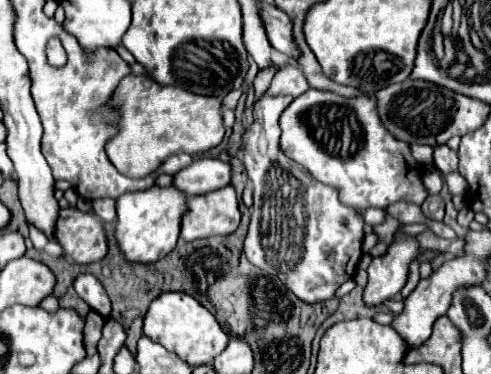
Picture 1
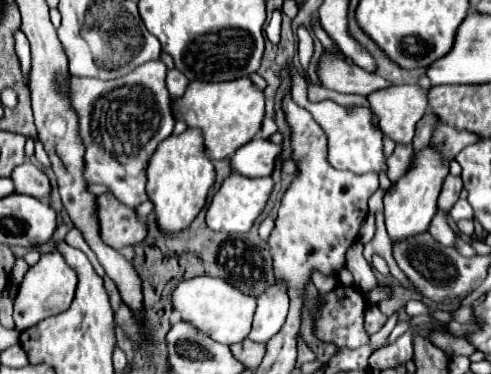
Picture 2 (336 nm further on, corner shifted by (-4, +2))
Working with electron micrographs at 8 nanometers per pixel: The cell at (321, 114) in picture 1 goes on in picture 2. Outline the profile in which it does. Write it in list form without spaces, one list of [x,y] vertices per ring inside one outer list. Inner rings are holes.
[[[292,62],[288,70],[292,82],[291,92],[294,102],[296,100],[296,104],[308,108],[308,112],[314,116],[314,120],[322,126],[322,130],[328,136],[328,162],[338,170],[348,170],[348,172],[356,172],[356,174],[384,170],[386,162],[384,162],[384,154],[382,154],[382,132],[372,126],[370,110],[364,106],[352,106],[352,110],[348,110],[346,106],[340,106],[332,100],[310,102],[306,98],[306,92],[299,90],[299,85],[307,85],[305,78],[298,73]]]

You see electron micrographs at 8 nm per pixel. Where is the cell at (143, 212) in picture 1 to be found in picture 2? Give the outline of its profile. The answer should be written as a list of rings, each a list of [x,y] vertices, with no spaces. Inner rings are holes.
[[[186,128],[182,134],[170,134],[162,140],[148,164],[148,198],[154,202],[160,230],[176,232],[186,228],[204,208],[214,182],[216,170],[204,150],[204,136],[200,130]]]

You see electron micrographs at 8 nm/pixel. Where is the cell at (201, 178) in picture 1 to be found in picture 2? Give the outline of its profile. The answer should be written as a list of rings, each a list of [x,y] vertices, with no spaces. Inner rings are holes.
[[[256,136],[234,154],[230,164],[234,172],[240,172],[242,176],[248,176],[248,178],[270,176],[280,152],[282,152],[282,146]]]

